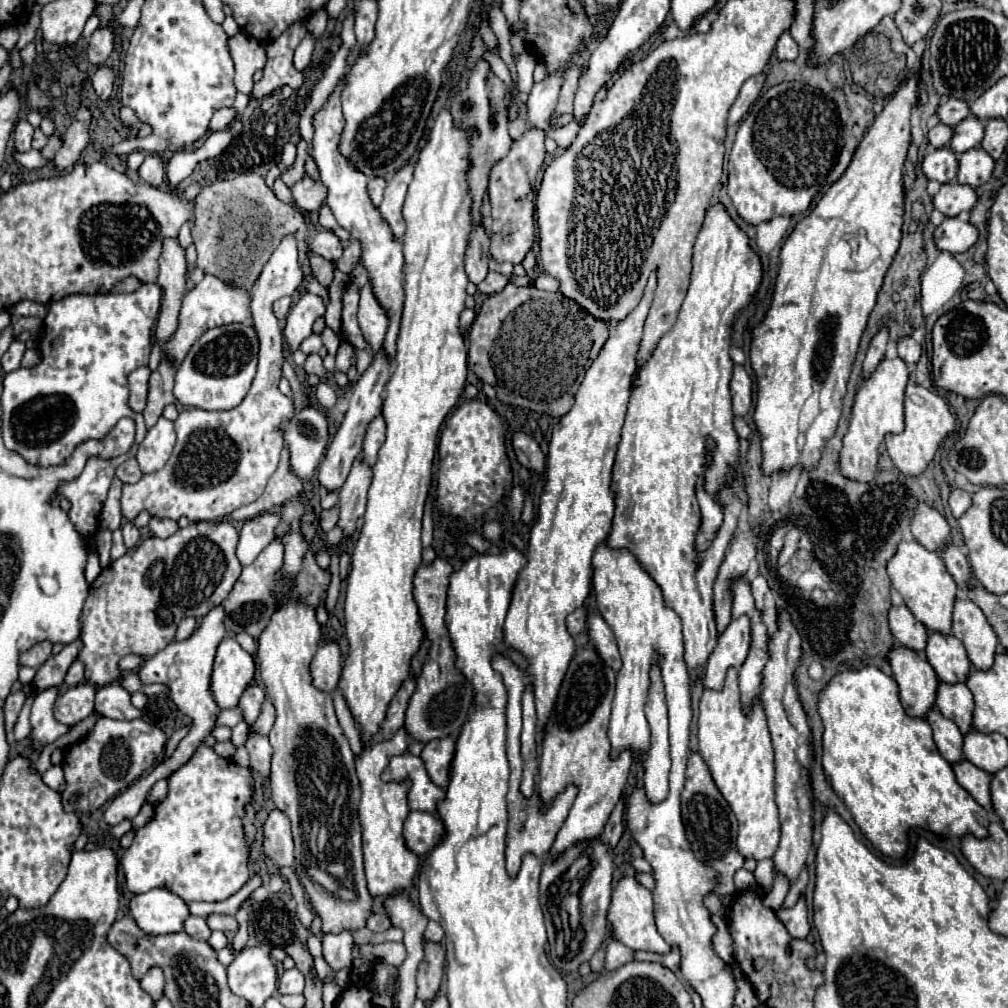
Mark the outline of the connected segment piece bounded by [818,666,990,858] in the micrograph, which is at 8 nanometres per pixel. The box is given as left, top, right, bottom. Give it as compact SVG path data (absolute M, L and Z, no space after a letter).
M864 666L860 670L844 670L844 672L838 672L836 676L830 678L830 682L818 692L818 714L822 718L822 724L824 724L824 734L822 734L822 768L824 768L824 774L826 778L830 780L834 792L842 798L842 802L846 804L846 808L852 812L854 816L854 822L860 826L862 834L872 842L874 848L878 848L884 856L890 856L890 858L898 858L898 856L904 856L906 854L906 848L908 848L908 832L910 828L926 828L928 824L928 830L936 832L936 834L942 834L942 836L958 836L962 838L964 834L974 834L976 838L986 838L988 836L988 824L990 824L990 818L988 818L988 812L984 806L980 806L958 782L956 782L956 776L952 772L952 766L940 756L934 740L932 740L932 730L930 730L930 724L924 720L924 718L910 718L902 704L900 704L900 698L898 698L898 686L894 682L892 676L884 674L882 670L874 668L874 666Z

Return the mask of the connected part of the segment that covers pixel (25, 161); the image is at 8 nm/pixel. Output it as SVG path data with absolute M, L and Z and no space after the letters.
M30 150L30 152L24 152L24 154L16 152L16 154L14 154L14 160L20 162L20 164L22 164L24 168L28 168L28 170L42 168L42 166L46 166L46 164L50 162L48 158L44 158L44 156L40 154L40 150Z

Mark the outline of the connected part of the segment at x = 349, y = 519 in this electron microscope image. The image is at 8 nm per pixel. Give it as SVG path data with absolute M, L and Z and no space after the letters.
M360 456L354 460L352 470L340 488L340 520L338 528L342 528L344 538L352 536L356 530L356 520L366 510L366 492L372 482L372 470L366 466Z

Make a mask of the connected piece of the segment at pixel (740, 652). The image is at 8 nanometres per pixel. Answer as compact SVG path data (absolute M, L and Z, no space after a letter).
M740 616L732 620L724 634L718 638L716 648L706 660L702 684L708 690L722 690L728 668L740 668L750 648L750 620Z

